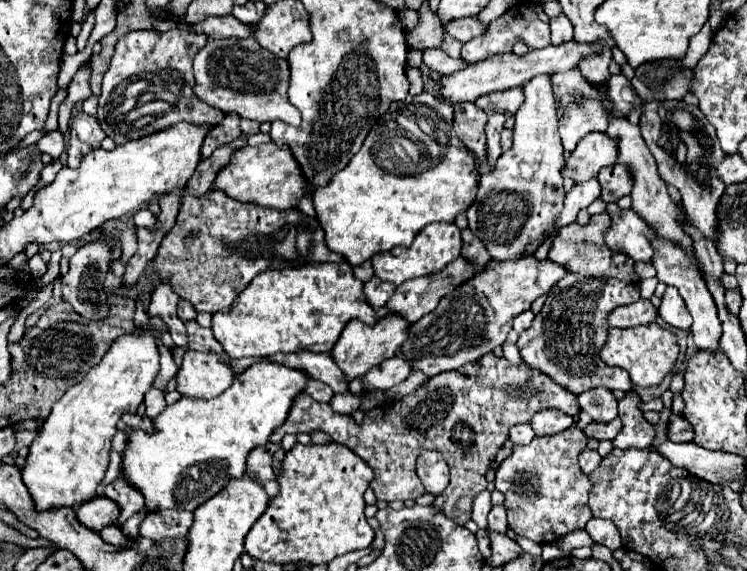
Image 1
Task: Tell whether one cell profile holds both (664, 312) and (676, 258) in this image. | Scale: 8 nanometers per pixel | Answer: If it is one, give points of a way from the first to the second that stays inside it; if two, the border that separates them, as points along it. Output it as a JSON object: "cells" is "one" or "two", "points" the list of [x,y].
{"cells":"two","points":[[666,285],[675,286],[683,297],[684,303],[687,305],[692,316],[690,331]]}

